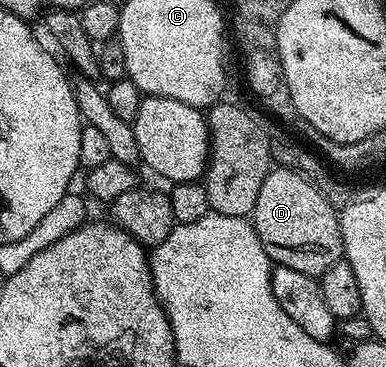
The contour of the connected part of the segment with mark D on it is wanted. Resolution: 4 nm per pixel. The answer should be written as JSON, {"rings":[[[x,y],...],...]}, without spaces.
{"rings":[[[274,166],[271,167],[268,178],[264,178],[264,186],[260,186],[260,194],[256,198],[256,206],[252,213],[252,223],[264,250],[275,265],[283,264],[292,270],[300,270],[300,274],[317,278],[324,270],[328,270],[328,266],[343,259],[342,231],[338,225],[338,217],[339,213],[334,205],[301,172]]]}

